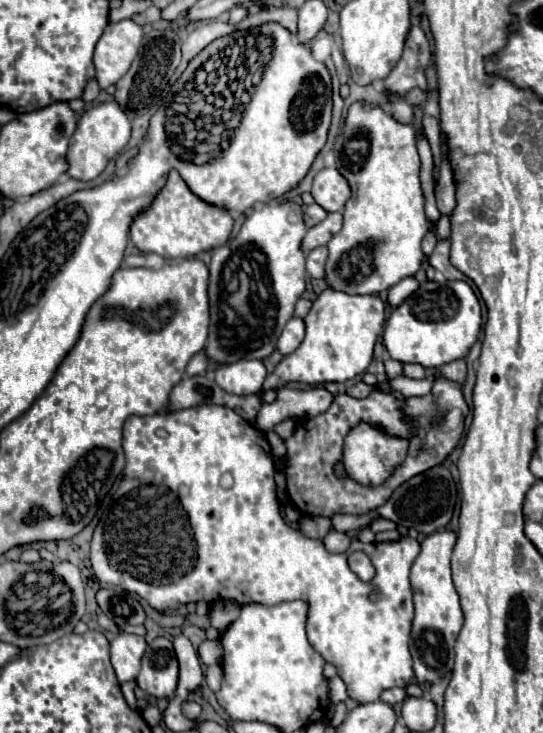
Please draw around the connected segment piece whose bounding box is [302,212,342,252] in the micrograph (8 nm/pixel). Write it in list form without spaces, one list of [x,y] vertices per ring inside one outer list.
[[[340,212],[328,214],[326,220],[322,220],[320,224],[312,226],[312,228],[306,232],[306,236],[304,236],[304,240],[302,240],[302,250],[304,250],[304,252],[310,252],[310,250],[314,250],[314,248],[318,248],[318,246],[326,246],[328,240],[330,240],[340,228],[342,228],[342,214],[340,214]]]

